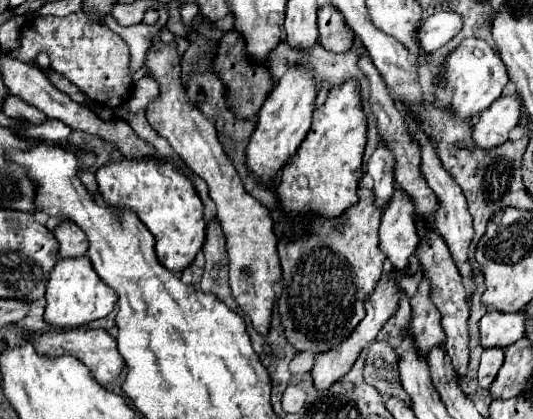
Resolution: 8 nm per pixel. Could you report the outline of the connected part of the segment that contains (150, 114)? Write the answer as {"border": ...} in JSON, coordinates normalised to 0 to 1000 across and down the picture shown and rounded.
{"border":[[[302,107],[298,122],[287,122],[287,112],[280,112],[272,155],[302,203],[302,227],[276,260],[276,289],[302,327],[310,327],[321,341],[325,360],[340,370],[351,399],[392,442],[392,470],[407,494],[407,523],[426,570],[422,589],[430,604],[430,680],[437,714],[448,728],[448,737],[463,747],[478,790],[486,800],[501,800],[516,723],[512,680],[527,666],[527,632],[520,613],[523,570],[512,551],[512,523],[505,513],[505,499],[460,456],[445,403],[426,384],[422,356],[407,332],[400,289],[377,274],[377,265],[370,265],[370,255],[355,246],[336,198],[340,150],[328,107]]]}

